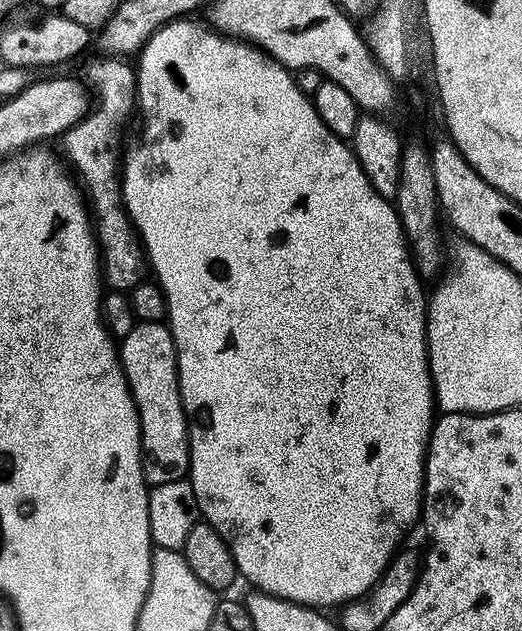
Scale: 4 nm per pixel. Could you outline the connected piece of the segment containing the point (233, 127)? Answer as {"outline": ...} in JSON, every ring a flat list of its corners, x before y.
{"outline":[[185,16,158,27,138,52,140,66,138,62,135,71,138,118,140,114,140,139,133,144,132,150,128,151,127,149,123,153,120,190,124,193,124,206,128,209,132,226,140,236,140,245,144,248,144,257,150,267,151,277,160,287,165,298,166,325,168,331,172,333,172,339,176,345,180,399,184,405,184,415,188,417,188,447,190,448,188,473,193,486,193,494,196,497,196,506,203,521,209,522,218,532,218,536,222,536,222,540,226,540,236,561,239,577,243,581,245,578,259,593,273,594,276,598,301,602,303,606,313,608,328,608,324,606,340,608,356,598,363,598,376,585,393,555,397,553,404,533,415,522,417,525,422,514,424,456,428,453,428,437,432,435,434,425,434,413,432,414,434,391,432,389,432,371,428,368,428,343,426,341,426,290,424,294,423,288,420,287,422,279,410,253,408,239,404,236,404,225,400,222,400,215,396,213,395,205,372,187,366,172,360,166,360,161,356,158,356,151,352,149,351,145,334,132,330,132,330,128,326,128,326,124,322,124,316,111,316,105,312,103,309,95,300,91,293,71,280,62,273,62,271,56,252,45,251,42,242,42,239,38,229,38,220,31,213,30,211,25,205,24,203,21,200,23,191,22,192,20,191,17]]}

